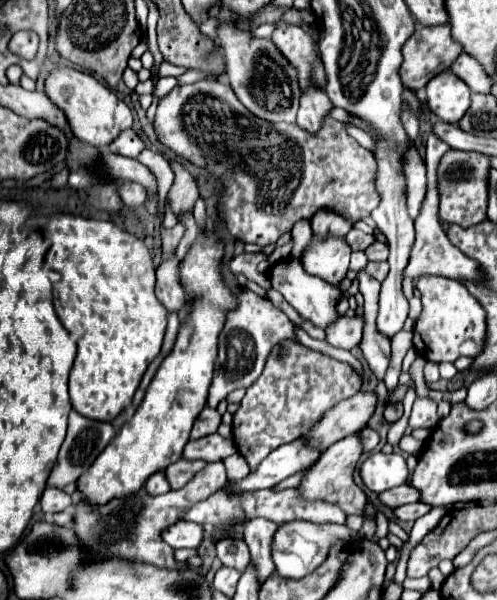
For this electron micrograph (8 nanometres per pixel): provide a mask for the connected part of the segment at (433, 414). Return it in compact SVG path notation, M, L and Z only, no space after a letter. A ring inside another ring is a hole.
M417 398L413 404L413 412L409 418L411 428L431 428L439 422L437 402L431 398Z

